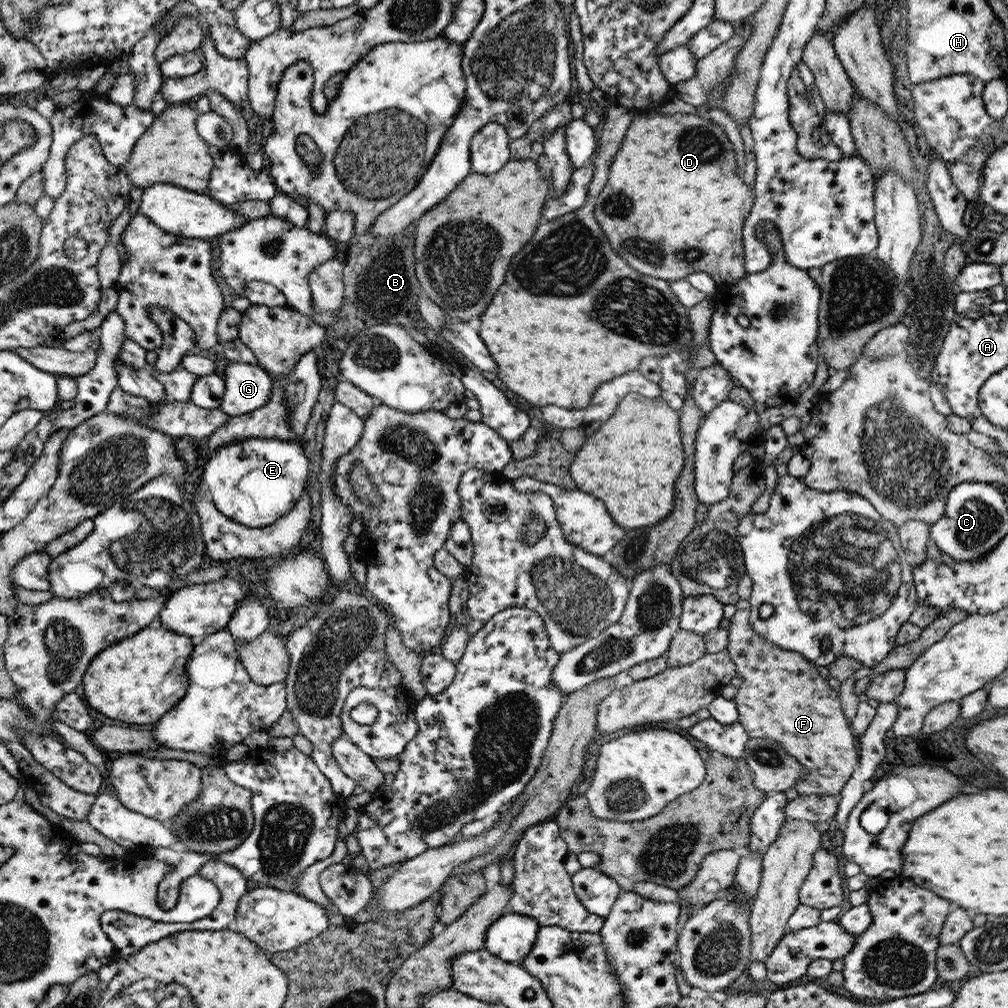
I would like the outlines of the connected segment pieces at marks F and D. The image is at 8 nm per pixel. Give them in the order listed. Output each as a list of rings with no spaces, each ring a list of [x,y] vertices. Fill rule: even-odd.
[[[739,599],[735,604],[736,612],[733,617],[730,619],[731,624],[729,626],[729,642],[727,644],[727,651],[732,659],[732,662],[736,664],[736,674],[740,676],[742,682],[740,686],[737,686],[738,692],[733,698],[734,702],[737,704],[737,709],[739,712],[738,722],[744,726],[746,732],[750,735],[750,738],[770,738],[778,743],[788,754],[796,758],[800,764],[803,766],[802,776],[800,777],[799,782],[796,782],[794,788],[798,791],[799,795],[834,795],[838,796],[844,785],[850,780],[852,773],[859,766],[860,754],[859,754],[859,744],[855,741],[856,734],[850,726],[849,719],[844,715],[843,710],[841,709],[841,702],[839,699],[839,688],[836,683],[831,681],[829,678],[824,679],[824,676],[820,676],[818,671],[818,666],[814,666],[812,662],[808,662],[804,656],[798,654],[798,652],[788,652],[788,650],[782,650],[780,646],[774,646],[772,643],[768,643],[766,640],[763,640],[761,636],[758,636],[752,628],[750,628],[750,609],[751,604],[747,599]]]
[[[674,113],[666,116],[650,116],[650,114],[640,114],[640,116],[633,116],[631,124],[624,134],[624,142],[622,148],[618,150],[614,164],[610,168],[610,176],[608,176],[608,184],[602,190],[602,194],[594,197],[594,215],[596,221],[600,222],[602,230],[606,232],[612,248],[616,250],[618,256],[624,256],[628,260],[630,266],[634,266],[638,272],[642,274],[650,274],[656,278],[664,279],[669,282],[684,279],[692,272],[704,271],[712,279],[716,281],[719,286],[723,284],[734,284],[742,277],[746,276],[748,272],[744,270],[744,243],[743,243],[743,226],[744,220],[750,216],[750,210],[754,206],[754,191],[752,186],[744,183],[743,177],[738,175],[738,164],[736,164],[736,152],[728,134],[717,123],[710,120],[707,115],[699,116],[696,113]]]

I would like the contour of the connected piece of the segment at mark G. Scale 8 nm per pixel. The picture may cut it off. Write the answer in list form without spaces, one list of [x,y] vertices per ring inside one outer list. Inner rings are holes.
[[[230,362],[224,370],[225,394],[219,409],[240,416],[262,409],[273,396],[273,380],[260,365]]]

